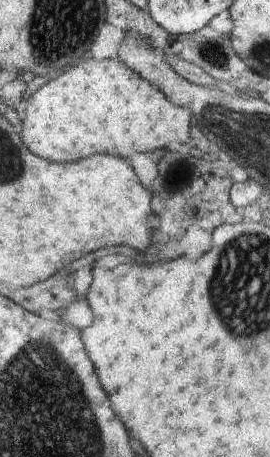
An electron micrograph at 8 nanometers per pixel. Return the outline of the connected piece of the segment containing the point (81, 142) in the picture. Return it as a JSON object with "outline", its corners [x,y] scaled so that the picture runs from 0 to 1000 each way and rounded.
{"outline":[[[330,129],[107,214],[74,293],[122,335],[181,352],[293,352],[352,335],[426,335],[474,350],[500,335],[615,326],[633,309],[707,317],[719,267],[707,239],[641,230],[463,136]]]}

